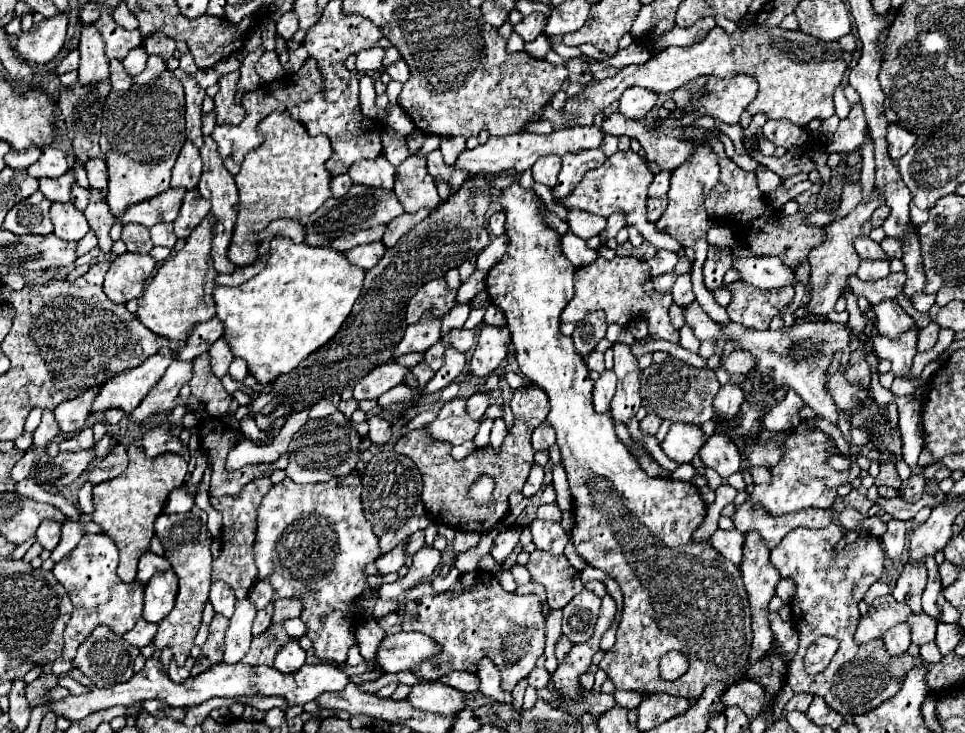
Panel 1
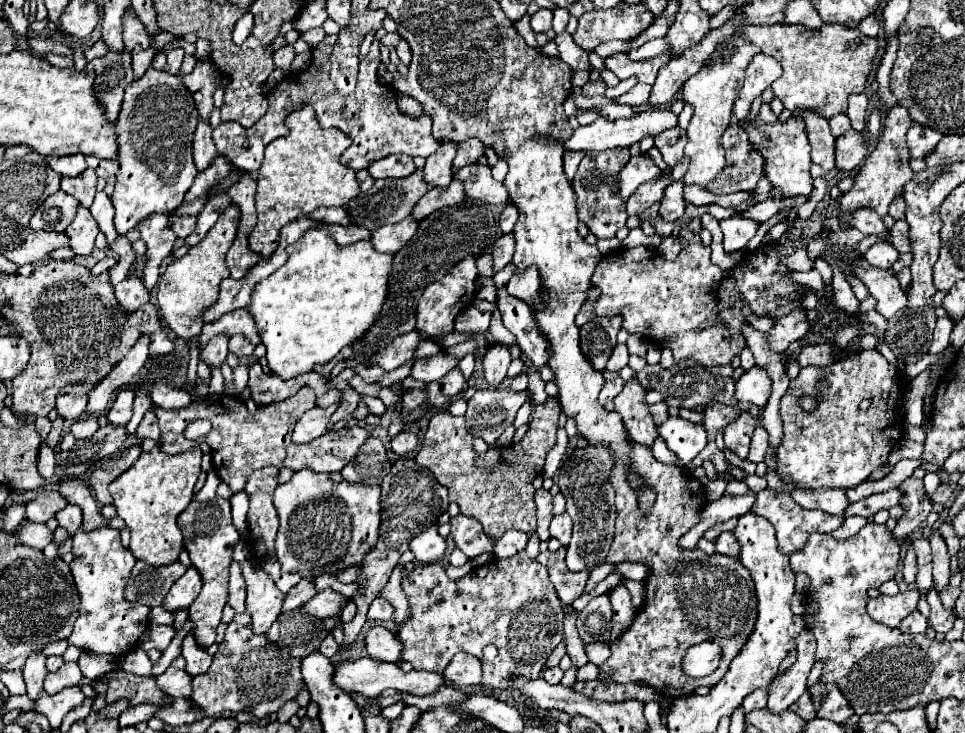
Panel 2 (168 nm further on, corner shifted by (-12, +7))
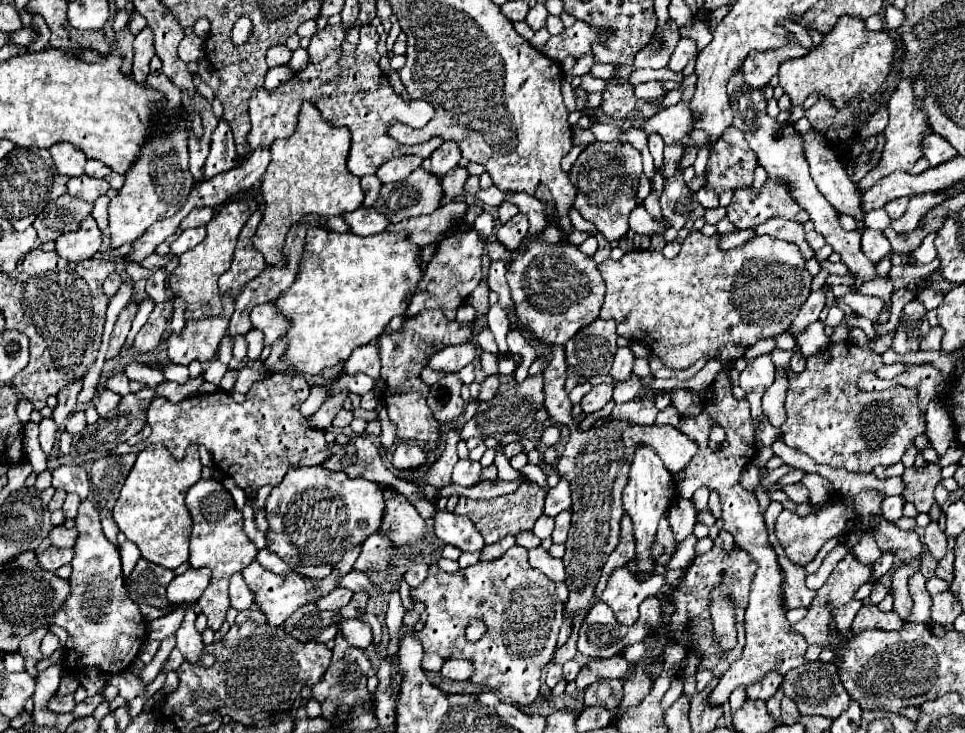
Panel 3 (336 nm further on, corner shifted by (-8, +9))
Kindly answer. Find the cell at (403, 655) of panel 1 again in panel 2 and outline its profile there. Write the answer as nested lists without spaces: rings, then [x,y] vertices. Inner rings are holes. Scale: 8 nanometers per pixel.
[[[380,625],[368,629],[364,643],[366,643],[368,655],[378,661],[396,663],[402,655],[400,639],[394,633],[390,633],[386,627],[380,627]]]

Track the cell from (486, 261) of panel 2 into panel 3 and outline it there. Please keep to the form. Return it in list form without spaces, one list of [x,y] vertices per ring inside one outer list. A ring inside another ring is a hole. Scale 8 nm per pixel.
[[[492,241],[492,243],[488,243],[488,247],[486,247],[486,251],[488,251],[488,257],[492,259],[492,261],[502,261],[502,259],[508,259],[510,257],[510,251],[502,245],[500,247],[500,243],[498,241]]]

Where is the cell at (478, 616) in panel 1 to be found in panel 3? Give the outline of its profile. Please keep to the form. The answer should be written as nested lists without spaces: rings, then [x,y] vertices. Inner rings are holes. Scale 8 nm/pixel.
[[[514,545],[504,553],[504,557],[496,561],[478,561],[476,565],[460,569],[452,575],[438,569],[438,565],[430,565],[424,583],[412,589],[412,599],[426,605],[426,625],[422,631],[416,631],[424,653],[438,653],[444,659],[468,657],[470,661],[474,661],[472,682],[500,691],[502,699],[508,703],[528,705],[538,697],[542,669],[550,663],[556,649],[558,629],[564,619],[564,605],[556,595],[554,583],[528,563],[528,551],[524,547]],[[473,619],[482,619],[488,627],[486,635],[478,643],[466,641],[466,627]]]

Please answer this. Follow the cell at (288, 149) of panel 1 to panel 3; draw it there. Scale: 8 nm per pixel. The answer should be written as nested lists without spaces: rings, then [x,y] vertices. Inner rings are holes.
[[[308,101],[300,109],[296,131],[288,139],[278,139],[270,145],[272,161],[260,183],[264,213],[252,237],[252,247],[264,255],[268,265],[284,265],[284,237],[302,215],[340,215],[360,207],[364,193],[360,189],[360,179],[346,169],[348,149],[348,129],[328,125],[320,111]]]

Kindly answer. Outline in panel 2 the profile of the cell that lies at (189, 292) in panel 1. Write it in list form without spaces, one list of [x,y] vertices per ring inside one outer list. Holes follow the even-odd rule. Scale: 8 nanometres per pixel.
[[[230,205],[220,215],[216,225],[208,231],[208,235],[196,247],[190,247],[184,257],[172,261],[166,267],[166,273],[160,277],[158,307],[160,307],[160,313],[164,315],[166,325],[178,337],[190,339],[194,335],[196,337],[200,335],[200,331],[202,331],[200,315],[204,315],[204,311],[208,307],[212,307],[212,303],[216,303],[218,291],[220,291],[220,281],[230,277],[230,269],[226,265],[226,253],[234,243],[238,223],[240,223],[240,209],[236,205]]]

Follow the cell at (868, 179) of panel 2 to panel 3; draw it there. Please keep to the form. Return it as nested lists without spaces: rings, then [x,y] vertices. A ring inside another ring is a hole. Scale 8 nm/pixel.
[[[902,79],[898,83],[898,89],[890,95],[890,101],[888,101],[888,115],[890,115],[890,121],[884,129],[884,149],[882,149],[882,157],[878,161],[878,165],[858,183],[858,189],[864,193],[868,191],[878,179],[890,175],[892,171],[910,171],[914,167],[914,163],[922,157],[922,151],[920,151],[920,141],[922,137],[926,137],[932,129],[928,127],[926,123],[926,117],[922,111],[918,111],[914,107],[914,93],[912,93],[912,81],[910,79]]]

